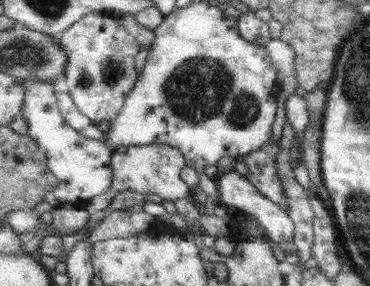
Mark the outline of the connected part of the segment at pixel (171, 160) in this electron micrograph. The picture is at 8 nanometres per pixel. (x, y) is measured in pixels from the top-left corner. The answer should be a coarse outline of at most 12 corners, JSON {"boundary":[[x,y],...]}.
{"boundary":[[169,144],[113,152],[113,186],[86,207],[100,222],[118,193],[192,198]]}

